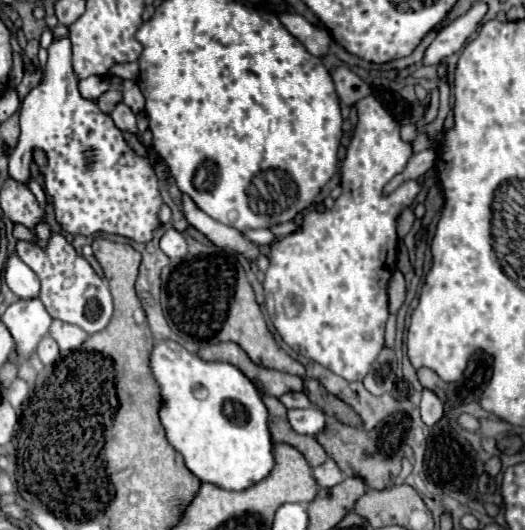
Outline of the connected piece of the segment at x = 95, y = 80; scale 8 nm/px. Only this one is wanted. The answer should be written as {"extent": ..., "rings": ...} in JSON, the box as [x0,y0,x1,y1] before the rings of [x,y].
{"extent":[78,76,110,100],"rings":[[[90,76],[86,80],[80,80],[78,82],[78,90],[84,98],[90,98],[90,100],[96,100],[102,92],[106,92],[110,88],[110,82],[104,80],[104,78],[98,78],[98,76]]]}

